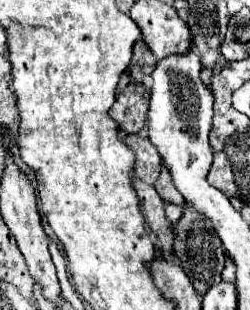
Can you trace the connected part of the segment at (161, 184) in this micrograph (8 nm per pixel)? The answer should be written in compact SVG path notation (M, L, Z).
M163 160L161 172L158 180L155 182L155 189L163 200L175 205L182 205L185 200L173 185L169 170L166 168Z

